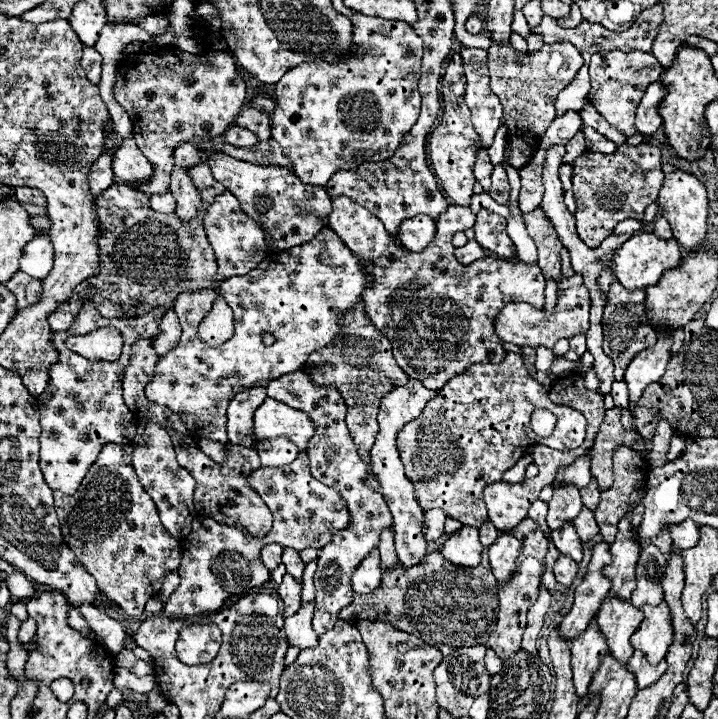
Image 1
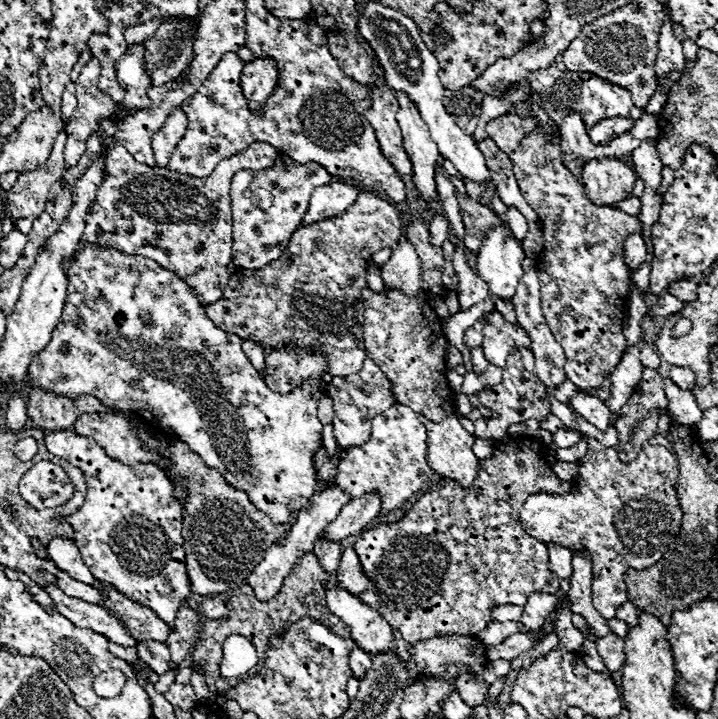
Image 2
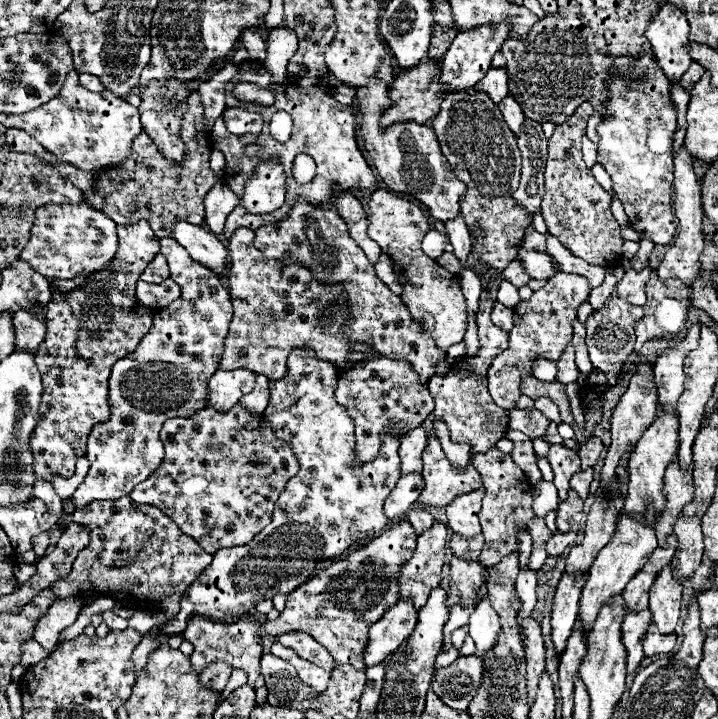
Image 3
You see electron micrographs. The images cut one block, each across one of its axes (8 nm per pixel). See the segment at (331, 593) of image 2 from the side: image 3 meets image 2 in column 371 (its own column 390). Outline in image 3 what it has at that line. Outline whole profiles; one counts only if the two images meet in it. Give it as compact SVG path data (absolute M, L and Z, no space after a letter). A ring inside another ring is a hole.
M400 598L392 608L388 608L376 624L370 626L370 640L366 648L366 668L386 660L400 644L412 634L418 622L418 614L410 598Z

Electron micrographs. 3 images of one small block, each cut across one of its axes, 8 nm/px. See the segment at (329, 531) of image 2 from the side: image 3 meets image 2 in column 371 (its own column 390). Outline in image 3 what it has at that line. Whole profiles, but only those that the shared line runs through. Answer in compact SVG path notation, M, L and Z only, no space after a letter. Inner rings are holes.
M402 476L398 480L396 488L384 502L384 514L388 516L390 522L402 520L402 516L406 516L408 510L412 510L422 486L424 486L422 476Z

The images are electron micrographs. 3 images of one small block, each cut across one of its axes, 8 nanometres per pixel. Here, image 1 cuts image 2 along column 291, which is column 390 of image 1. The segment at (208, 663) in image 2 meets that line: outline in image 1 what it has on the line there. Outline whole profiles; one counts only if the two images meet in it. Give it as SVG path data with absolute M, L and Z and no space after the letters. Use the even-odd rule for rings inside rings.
M484 548L482 562L476 568L448 564L440 552L432 552L416 566L406 568L400 564L396 572L382 576L380 588L368 596L354 596L352 604L340 610L340 620L378 620L392 624L436 646L446 656L452 648L486 642L496 626L498 606L496 578L490 572L488 548Z

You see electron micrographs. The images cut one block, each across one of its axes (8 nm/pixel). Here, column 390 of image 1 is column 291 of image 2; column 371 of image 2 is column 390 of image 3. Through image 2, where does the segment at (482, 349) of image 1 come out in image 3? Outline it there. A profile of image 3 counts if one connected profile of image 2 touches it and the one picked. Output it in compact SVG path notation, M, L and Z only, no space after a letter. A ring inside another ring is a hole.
M376 190L368 200L368 236L376 240L392 260L394 274L402 286L402 302L426 334L436 342L436 348L446 352L452 344L462 342L468 326L466 298L462 294L459 277L443 268L432 258L428 258L420 242L430 230L430 220L424 210L408 200L402 200L386 190Z

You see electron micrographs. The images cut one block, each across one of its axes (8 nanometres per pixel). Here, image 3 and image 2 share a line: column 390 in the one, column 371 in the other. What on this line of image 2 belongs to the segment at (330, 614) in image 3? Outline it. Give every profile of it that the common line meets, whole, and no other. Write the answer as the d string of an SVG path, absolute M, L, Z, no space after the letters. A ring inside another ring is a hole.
M506 436L502 438L500 442L494 444L492 448L492 456L482 460L478 464L478 478L474 480L472 488L468 490L462 490L466 494L460 494L460 484L456 484L454 480L448 480L448 478L440 478L438 482L434 482L430 486L430 490L426 494L422 494L414 504L410 504L404 512L402 518L398 518L396 522L380 522L376 524L374 528L370 530L364 530L358 538L356 538L356 544L354 544L354 550L360 552L358 558L362 562L362 568L368 576L368 588L360 594L360 600L366 602L368 606L376 608L376 612L380 612L388 624L398 630L402 634L402 638L412 644L412 642L418 642L418 640L428 640L432 636L452 636L452 634L462 634L462 636L474 636L476 632L480 632L490 620L490 610L492 606L496 604L516 604L516 606L524 606L528 602L528 596L532 596L532 592L558 592L560 590L560 580L556 574L552 574L548 570L548 546L532 536L528 536L524 530L522 530L522 524L518 520L518 510L522 508L522 504L528 500L530 494L536 494L536 492L548 492L548 494L562 494L562 492L570 492L572 490L572 484L570 482L564 482L560 480L550 464L544 460L544 454L542 454L542 446L530 438L530 436Z

